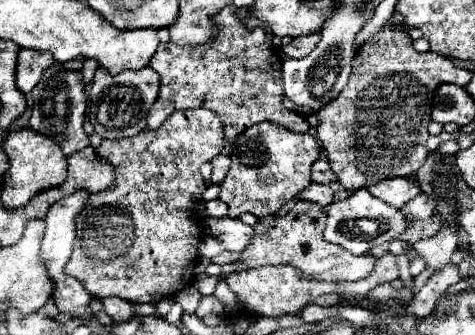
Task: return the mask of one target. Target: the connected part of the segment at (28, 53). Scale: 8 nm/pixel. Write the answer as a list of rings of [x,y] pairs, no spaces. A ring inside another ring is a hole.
[[[21,50],[17,58],[17,86],[23,94],[29,94],[41,80],[41,74],[53,64],[51,54],[37,50]]]

